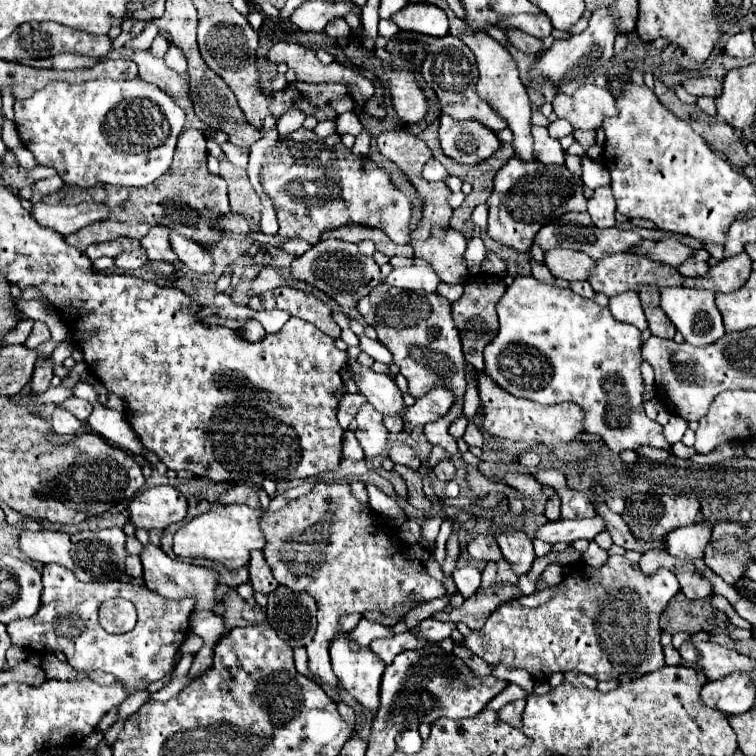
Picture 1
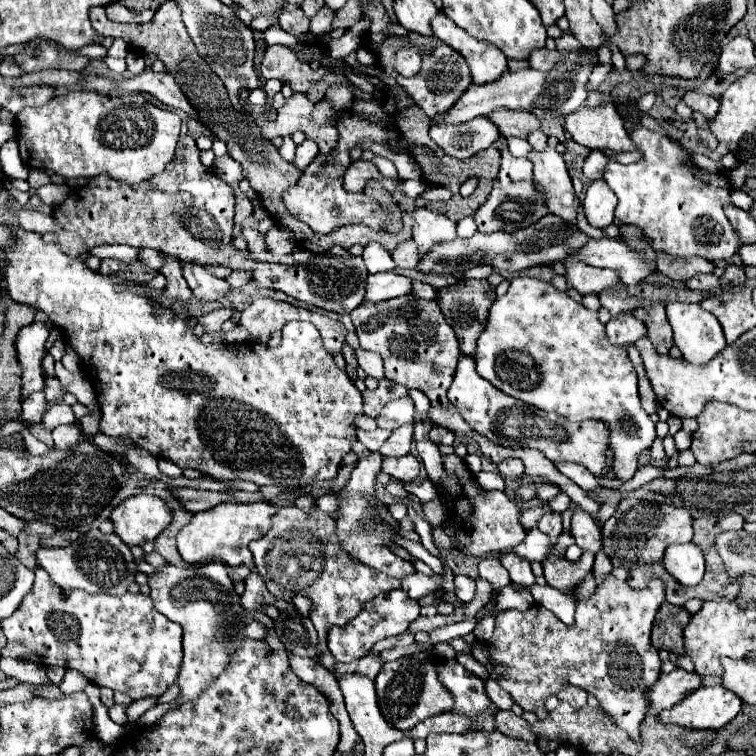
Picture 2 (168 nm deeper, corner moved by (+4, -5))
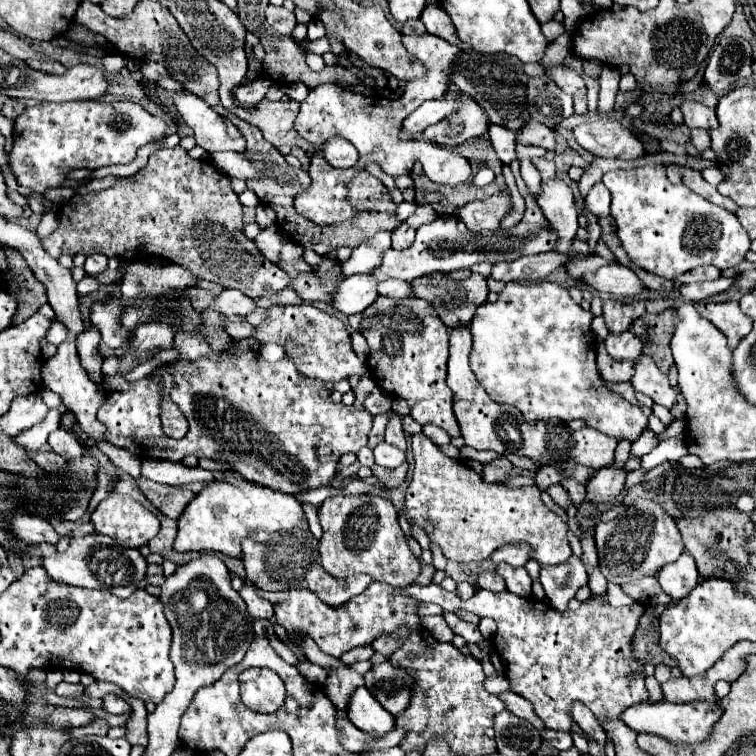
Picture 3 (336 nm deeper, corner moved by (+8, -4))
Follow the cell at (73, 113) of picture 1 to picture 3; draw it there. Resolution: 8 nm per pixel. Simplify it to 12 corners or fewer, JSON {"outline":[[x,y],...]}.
{"outline":[[38,103],[10,169],[34,193],[166,135],[138,103]]}

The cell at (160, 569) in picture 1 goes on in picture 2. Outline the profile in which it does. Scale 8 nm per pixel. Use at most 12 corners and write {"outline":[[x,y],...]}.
{"outline":[[226,566],[148,574],[156,610],[184,628],[182,702],[244,638]]}

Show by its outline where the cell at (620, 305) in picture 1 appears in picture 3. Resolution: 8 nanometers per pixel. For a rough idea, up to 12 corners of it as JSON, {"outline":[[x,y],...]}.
{"outline":[[630,331],[610,333],[604,341],[614,361],[636,361],[642,341]]}

